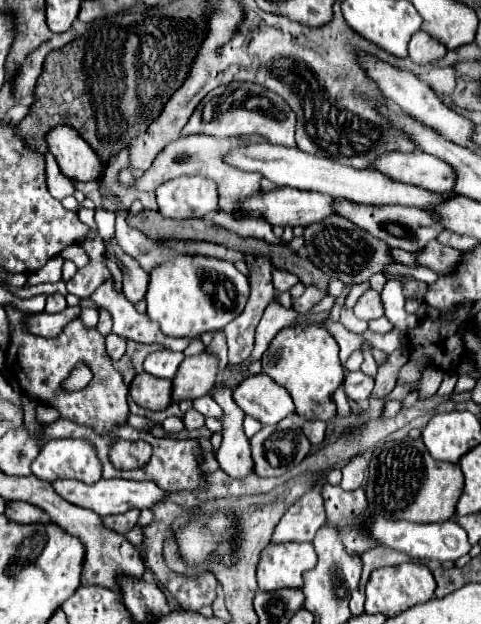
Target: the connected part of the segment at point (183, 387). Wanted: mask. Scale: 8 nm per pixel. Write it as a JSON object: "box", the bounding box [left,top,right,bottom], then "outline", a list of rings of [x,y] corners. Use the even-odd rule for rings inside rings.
{"box":[173,352,217,400],"outline":[[[203,352],[199,356],[189,356],[181,362],[173,378],[173,400],[195,400],[209,394],[217,382],[217,358]]]}

